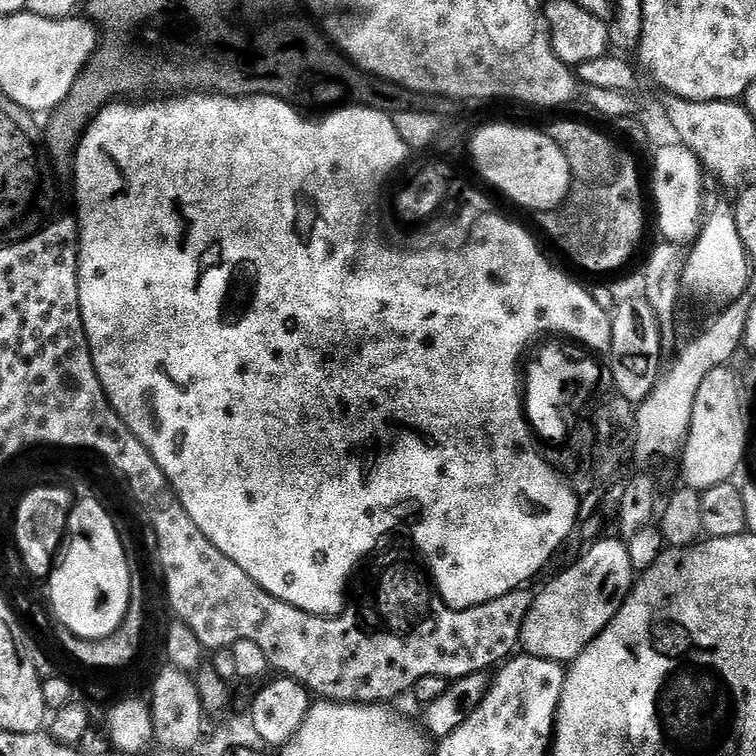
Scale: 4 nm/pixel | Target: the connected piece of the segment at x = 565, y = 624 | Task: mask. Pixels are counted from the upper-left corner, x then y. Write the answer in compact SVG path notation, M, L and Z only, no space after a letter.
M597 539L597 544L581 560L574 561L540 593L535 593L520 635L520 648L527 655L567 665L576 660L578 654L582 654L582 650L602 634L602 630L606 630L614 614L618 614L632 593L634 583L628 545L623 539L615 539Z

